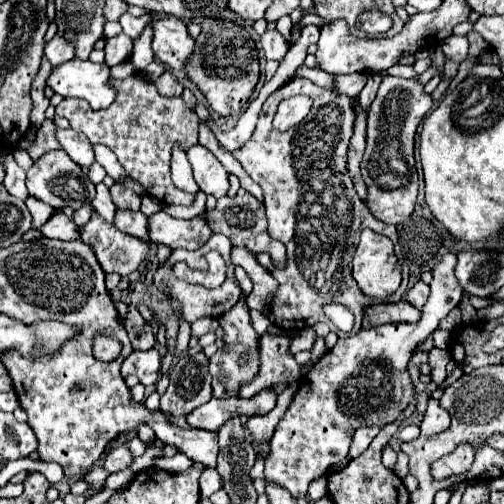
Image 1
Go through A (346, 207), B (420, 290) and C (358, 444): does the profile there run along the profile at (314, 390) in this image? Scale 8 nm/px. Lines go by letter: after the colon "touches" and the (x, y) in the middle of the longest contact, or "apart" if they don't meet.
A: touches (352, 335)
B: touches (428, 297)
C: touches (357, 429)

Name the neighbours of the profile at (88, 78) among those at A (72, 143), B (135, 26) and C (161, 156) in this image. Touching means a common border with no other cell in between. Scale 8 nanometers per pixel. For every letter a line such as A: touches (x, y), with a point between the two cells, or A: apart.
A: apart
B: apart
C: touches (90, 104)

